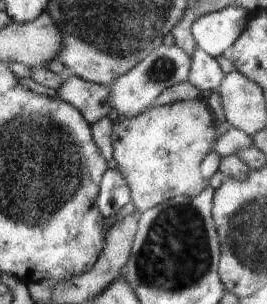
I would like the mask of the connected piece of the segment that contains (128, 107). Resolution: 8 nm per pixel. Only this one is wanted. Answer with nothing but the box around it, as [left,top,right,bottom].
[109,43,191,118]

